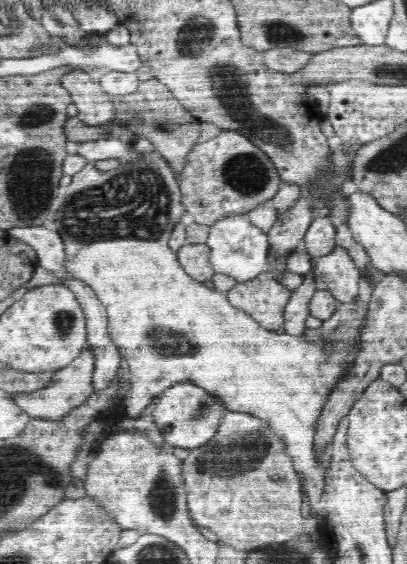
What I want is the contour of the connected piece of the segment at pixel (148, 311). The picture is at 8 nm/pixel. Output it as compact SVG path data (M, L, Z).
M157 151L143 154L135 161L121 161L120 166L111 171L99 171L93 166L93 162L88 162L79 173L72 176L65 200L56 214L58 232L66 255L63 277L57 277L38 266L26 287L30 290L73 278L85 282L97 294L107 310L107 328L113 345L118 347L121 357L127 360L130 367L131 389L123 398L123 411L127 416L140 417L141 411L163 391L175 383L183 383L189 379L189 383L194 383L218 397L227 410L243 411L267 421L271 425L271 431L275 431L275 435L283 439L287 455L295 463L295 471L303 487L302 495L309 501L312 517L317 518L320 529L327 521L327 512L323 510L320 501L325 491L325 471L329 465L329 455L315 454L315 423L331 389L335 388L355 363L355 355L359 353L361 344L359 339L363 320L356 328L351 328L351 322L345 322L334 333L339 340L343 340L347 349L341 353L333 350L329 355L323 351L321 337L315 337L311 341L306 336L295 337L284 331L264 329L248 313L231 305L224 292L209 288L187 275L179 263L178 254L171 250L168 242L173 228L185 212L179 178L169 167L169 162Z

